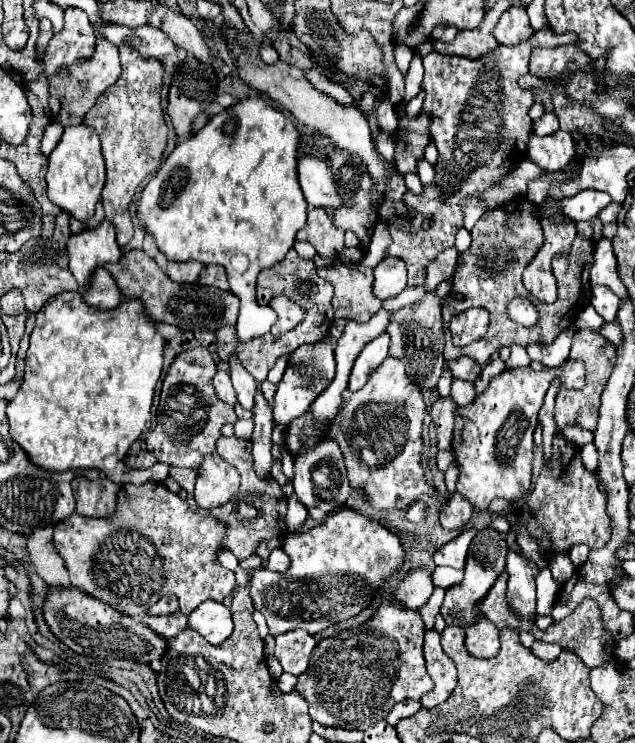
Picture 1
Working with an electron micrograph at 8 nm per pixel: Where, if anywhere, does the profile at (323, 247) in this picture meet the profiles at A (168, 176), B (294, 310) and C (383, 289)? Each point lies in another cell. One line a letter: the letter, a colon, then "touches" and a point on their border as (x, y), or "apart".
A: touches (304, 225)
B: apart
C: apart

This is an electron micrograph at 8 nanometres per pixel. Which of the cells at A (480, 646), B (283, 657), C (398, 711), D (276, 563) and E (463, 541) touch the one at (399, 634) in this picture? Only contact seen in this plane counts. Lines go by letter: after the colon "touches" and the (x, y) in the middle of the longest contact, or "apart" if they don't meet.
A: apart
B: touches (309, 660)
C: touches (399, 702)
D: apart
E: apart

